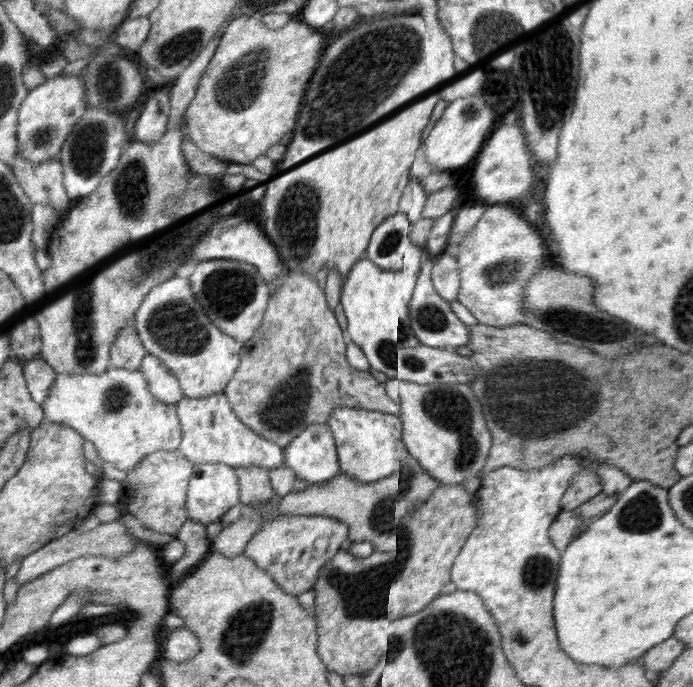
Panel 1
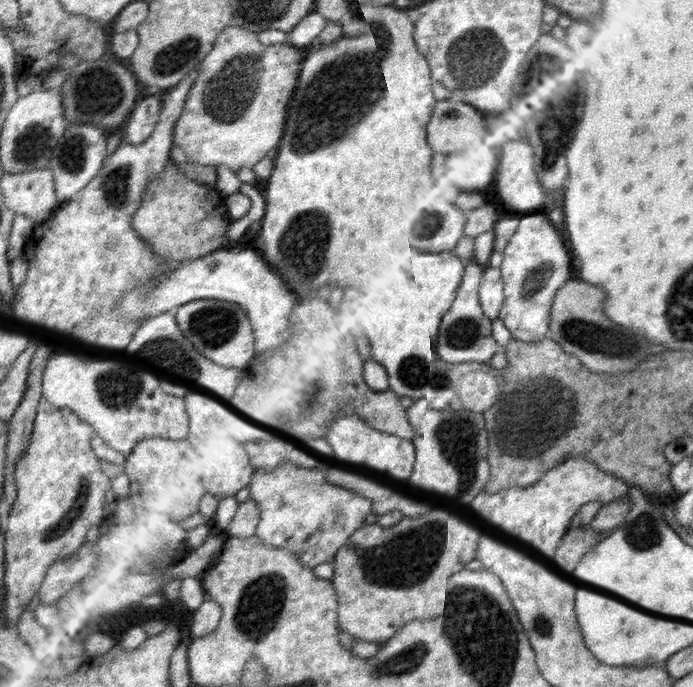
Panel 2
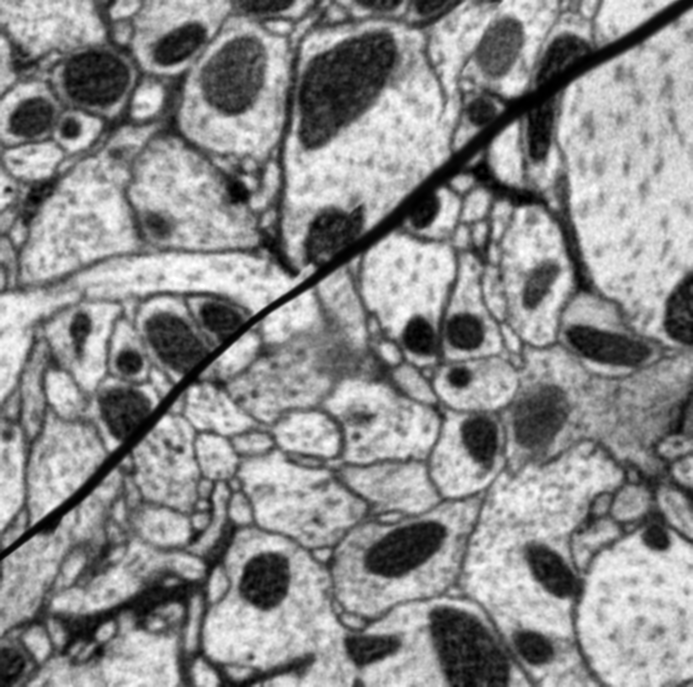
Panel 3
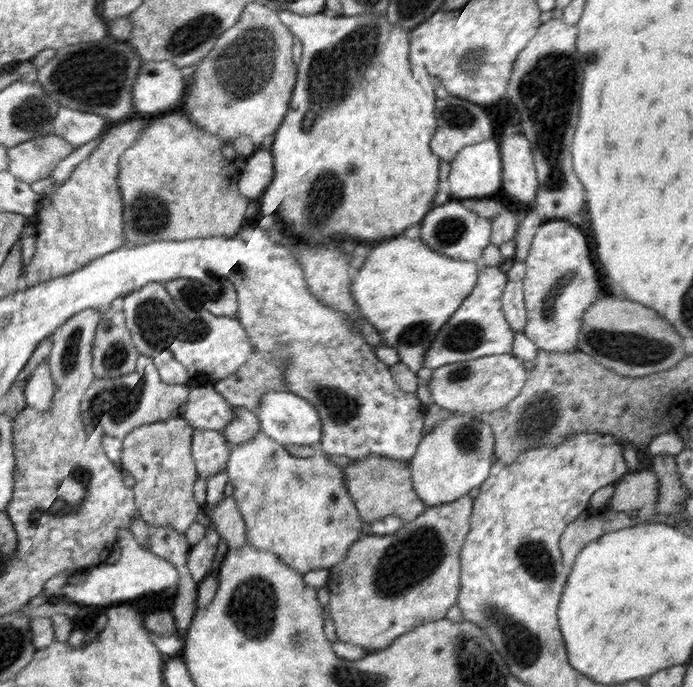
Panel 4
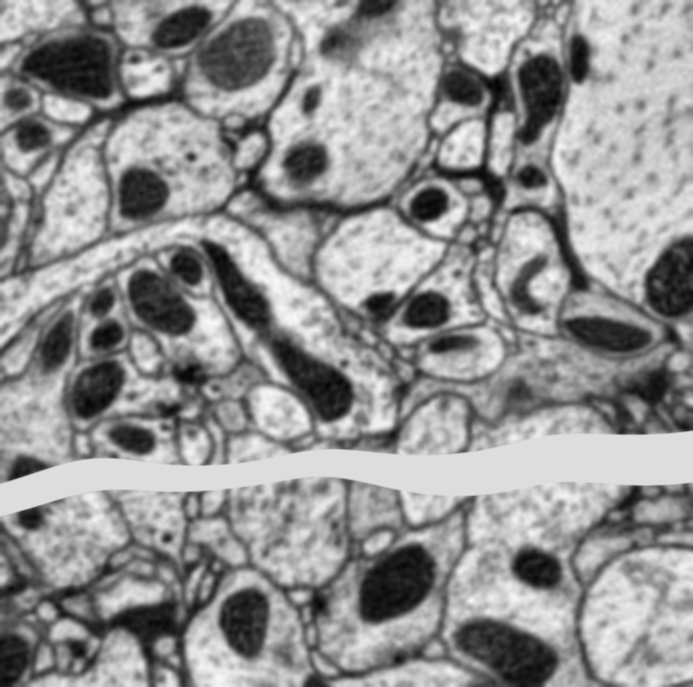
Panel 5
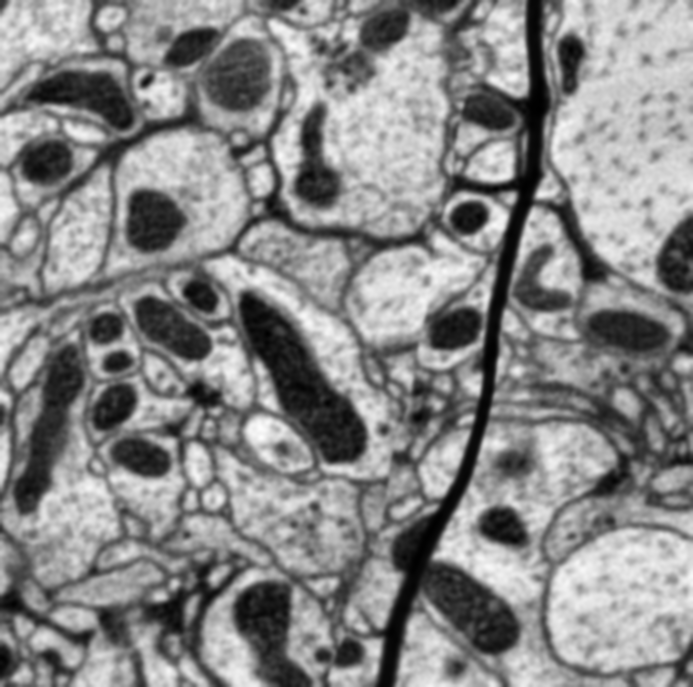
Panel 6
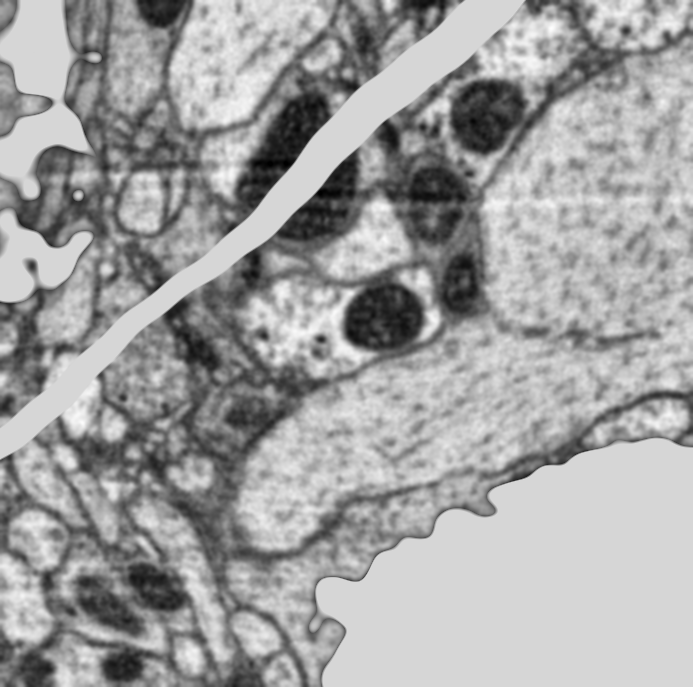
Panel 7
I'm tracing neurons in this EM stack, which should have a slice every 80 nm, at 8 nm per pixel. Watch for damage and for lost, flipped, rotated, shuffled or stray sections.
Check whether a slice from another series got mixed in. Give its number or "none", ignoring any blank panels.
7

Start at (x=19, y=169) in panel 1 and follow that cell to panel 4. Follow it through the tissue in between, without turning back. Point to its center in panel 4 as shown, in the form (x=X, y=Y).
(x=31, y=162)

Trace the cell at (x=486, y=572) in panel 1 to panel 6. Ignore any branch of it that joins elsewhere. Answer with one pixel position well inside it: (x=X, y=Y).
(x=477, y=572)

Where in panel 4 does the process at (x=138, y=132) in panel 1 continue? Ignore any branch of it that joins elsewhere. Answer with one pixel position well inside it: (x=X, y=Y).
(x=158, y=89)

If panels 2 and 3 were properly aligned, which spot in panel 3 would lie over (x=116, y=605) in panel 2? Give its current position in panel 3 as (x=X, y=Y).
(x=127, y=593)

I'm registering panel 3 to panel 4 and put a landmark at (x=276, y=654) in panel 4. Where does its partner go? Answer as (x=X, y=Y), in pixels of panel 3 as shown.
(x=288, y=618)

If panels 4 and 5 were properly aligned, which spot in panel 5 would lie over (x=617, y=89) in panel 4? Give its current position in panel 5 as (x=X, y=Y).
(x=599, y=102)

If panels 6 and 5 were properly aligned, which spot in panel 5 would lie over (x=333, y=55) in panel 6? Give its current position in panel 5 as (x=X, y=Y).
(x=337, y=21)

